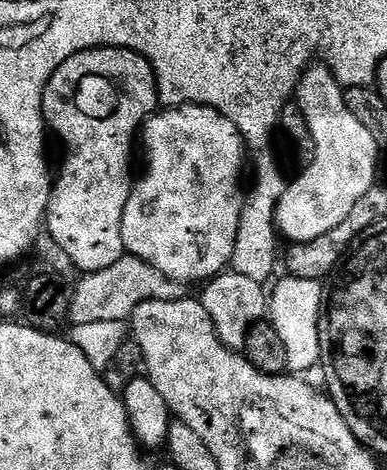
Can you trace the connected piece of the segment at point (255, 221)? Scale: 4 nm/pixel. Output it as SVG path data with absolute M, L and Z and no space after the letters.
M263 159L259 163L259 180L255 188L250 188L249 198L244 202L241 221L237 229L237 245L233 249L231 267L241 277L253 277L253 281L266 284L267 278L275 271L275 258L280 258L280 236L275 226L275 210L279 207L281 197L285 193L289 179L279 172L279 167L271 159Z

